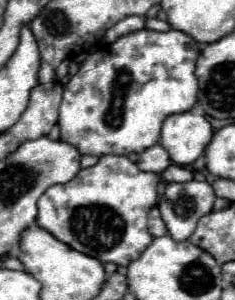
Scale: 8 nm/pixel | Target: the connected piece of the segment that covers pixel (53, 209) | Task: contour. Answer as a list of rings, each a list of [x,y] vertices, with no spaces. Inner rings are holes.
[[[103,155],[97,165],[89,167],[89,169],[81,169],[69,183],[53,185],[39,197],[37,225],[41,229],[49,231],[61,243],[65,243],[65,245],[73,247],[75,251],[81,251],[89,257],[95,257],[101,263],[113,261],[117,265],[129,265],[153,241],[153,237],[147,231],[147,215],[157,205],[159,181],[161,181],[161,175],[141,171],[127,157]]]

